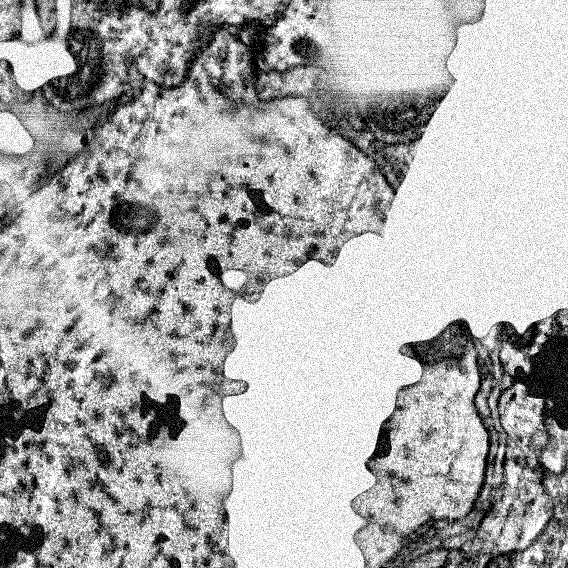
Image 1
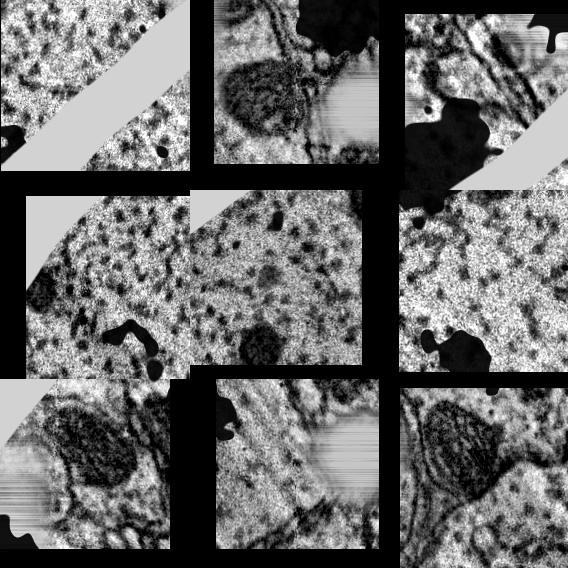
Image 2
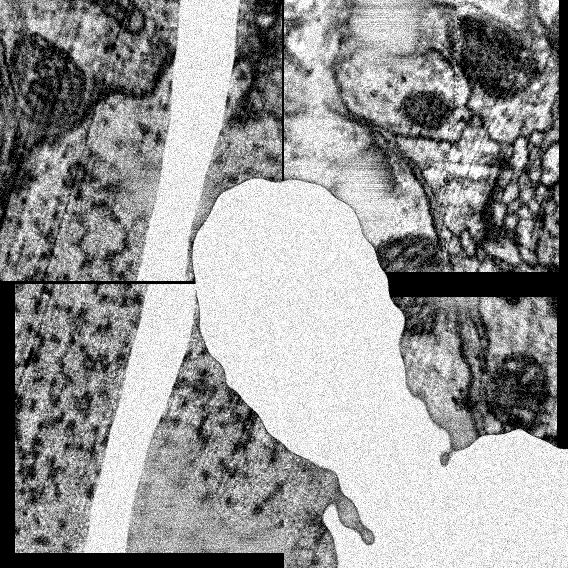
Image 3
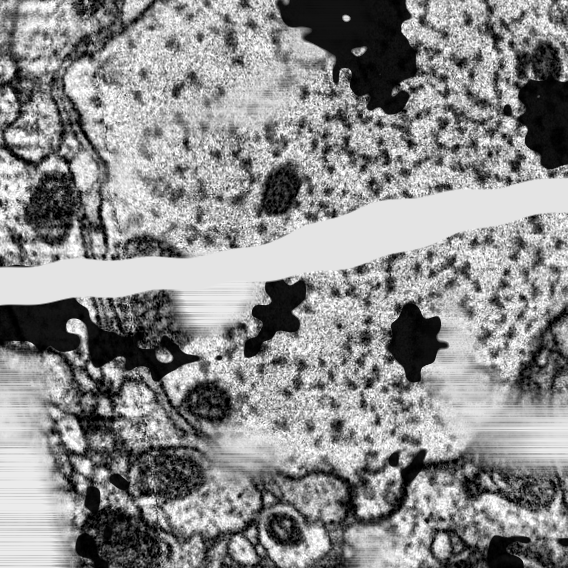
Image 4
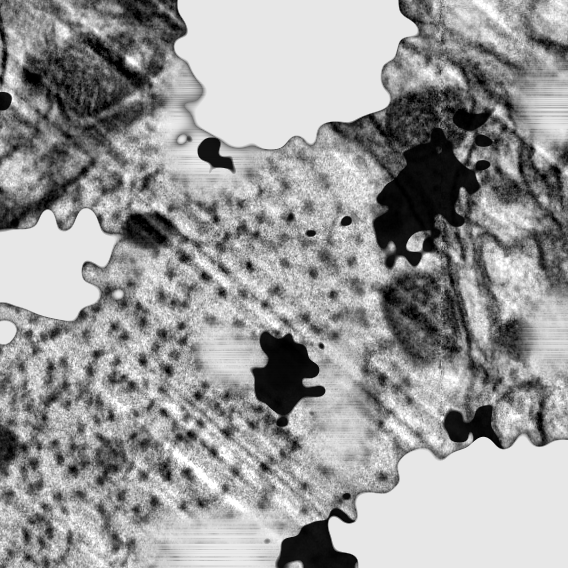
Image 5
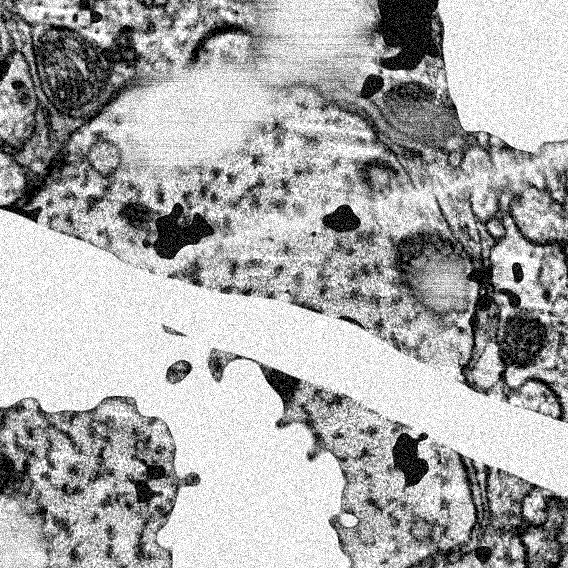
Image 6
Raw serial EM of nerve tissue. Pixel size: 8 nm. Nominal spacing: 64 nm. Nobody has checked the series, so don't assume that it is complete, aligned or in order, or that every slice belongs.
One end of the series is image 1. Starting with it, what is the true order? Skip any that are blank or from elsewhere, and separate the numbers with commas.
1, 5, 6, 4, 2, 3

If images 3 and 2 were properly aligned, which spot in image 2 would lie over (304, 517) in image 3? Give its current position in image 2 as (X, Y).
(518, 309)

